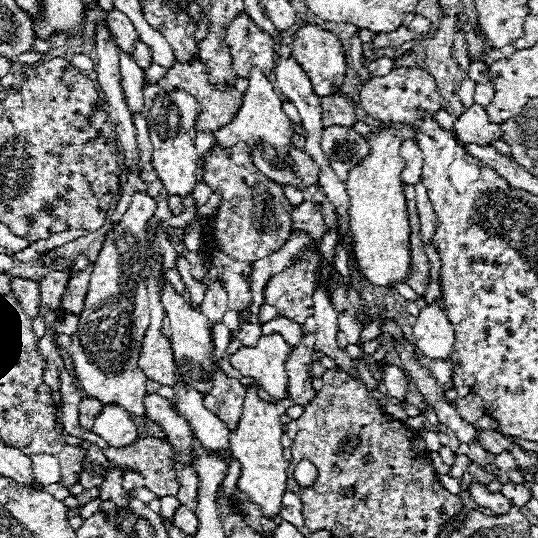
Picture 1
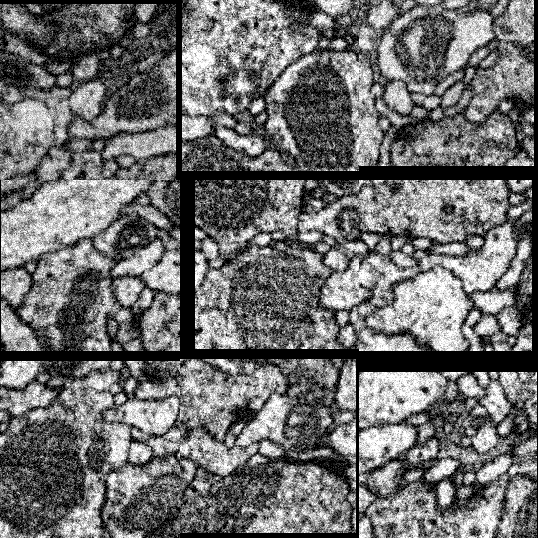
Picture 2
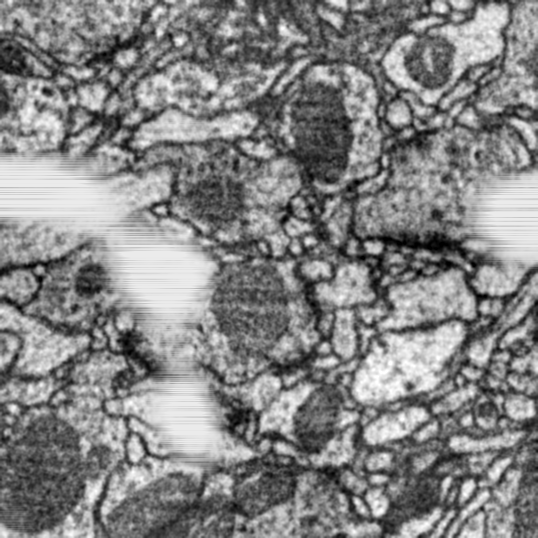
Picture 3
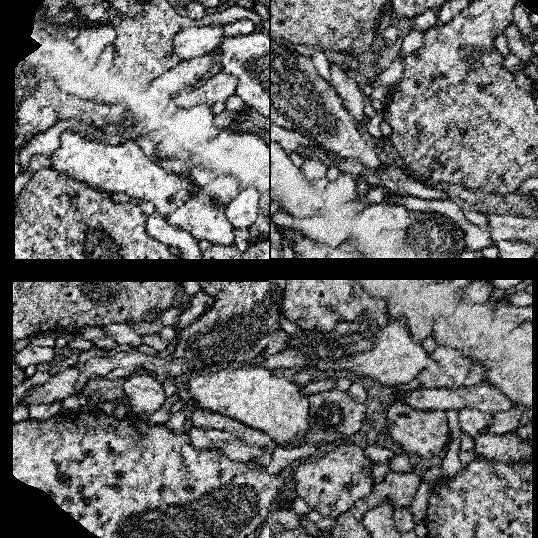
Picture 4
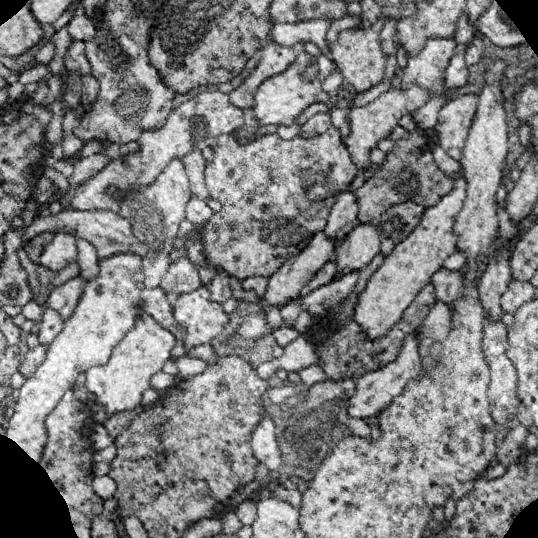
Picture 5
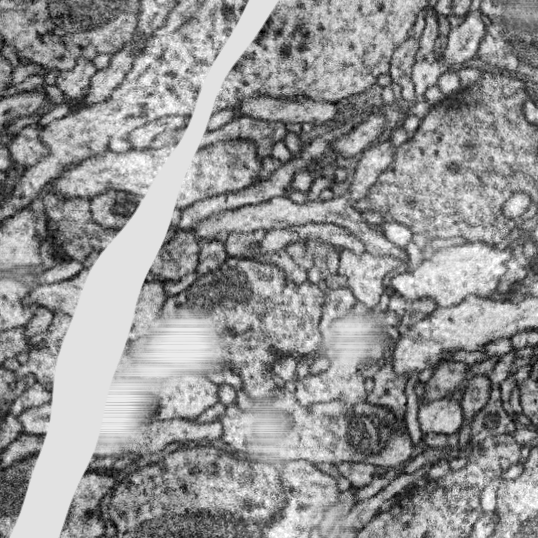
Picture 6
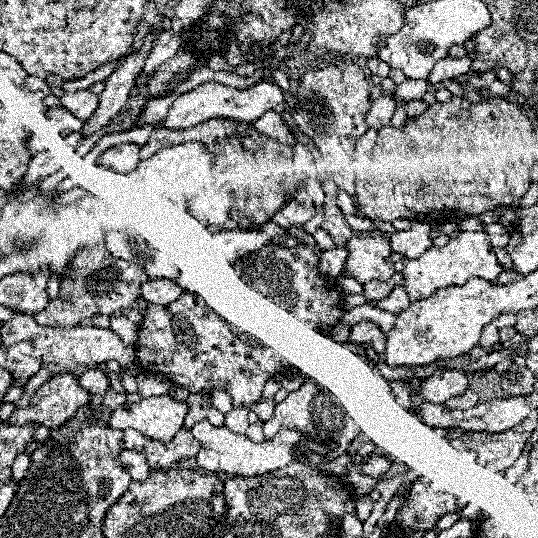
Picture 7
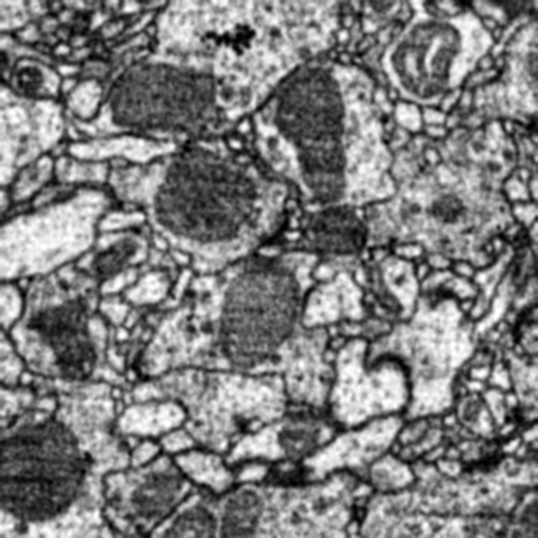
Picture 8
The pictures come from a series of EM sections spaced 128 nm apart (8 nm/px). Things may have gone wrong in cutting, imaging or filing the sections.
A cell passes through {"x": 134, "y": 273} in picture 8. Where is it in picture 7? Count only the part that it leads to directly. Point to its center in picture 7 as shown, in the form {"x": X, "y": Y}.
{"x": 165, "y": 265}

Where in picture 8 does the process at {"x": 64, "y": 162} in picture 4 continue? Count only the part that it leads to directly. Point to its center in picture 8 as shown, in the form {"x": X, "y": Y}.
{"x": 434, "y": 345}

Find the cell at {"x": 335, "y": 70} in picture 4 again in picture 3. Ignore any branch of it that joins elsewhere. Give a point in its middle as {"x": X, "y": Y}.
{"x": 380, "y": 460}

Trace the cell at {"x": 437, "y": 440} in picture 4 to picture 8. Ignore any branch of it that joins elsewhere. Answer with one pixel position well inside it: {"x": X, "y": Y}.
{"x": 3, "y": 304}

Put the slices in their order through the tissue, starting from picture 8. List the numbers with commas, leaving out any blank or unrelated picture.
8, 2, 3, 7, 5, 6, 1, 4

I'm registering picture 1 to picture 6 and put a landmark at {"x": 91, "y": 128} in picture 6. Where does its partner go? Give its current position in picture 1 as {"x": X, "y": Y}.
{"x": 418, "y": 127}

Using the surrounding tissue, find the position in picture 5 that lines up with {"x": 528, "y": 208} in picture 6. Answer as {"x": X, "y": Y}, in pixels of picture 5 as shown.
{"x": 124, "y": 473}

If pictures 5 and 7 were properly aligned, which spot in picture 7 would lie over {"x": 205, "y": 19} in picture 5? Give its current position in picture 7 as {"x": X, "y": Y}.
{"x": 174, "y": 523}

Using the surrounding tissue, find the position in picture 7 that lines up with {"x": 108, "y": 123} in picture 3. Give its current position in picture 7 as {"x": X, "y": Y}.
{"x": 100, "y": 126}

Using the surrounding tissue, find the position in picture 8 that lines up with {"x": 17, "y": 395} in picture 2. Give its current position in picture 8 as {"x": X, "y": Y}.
{"x": 17, "y": 393}

